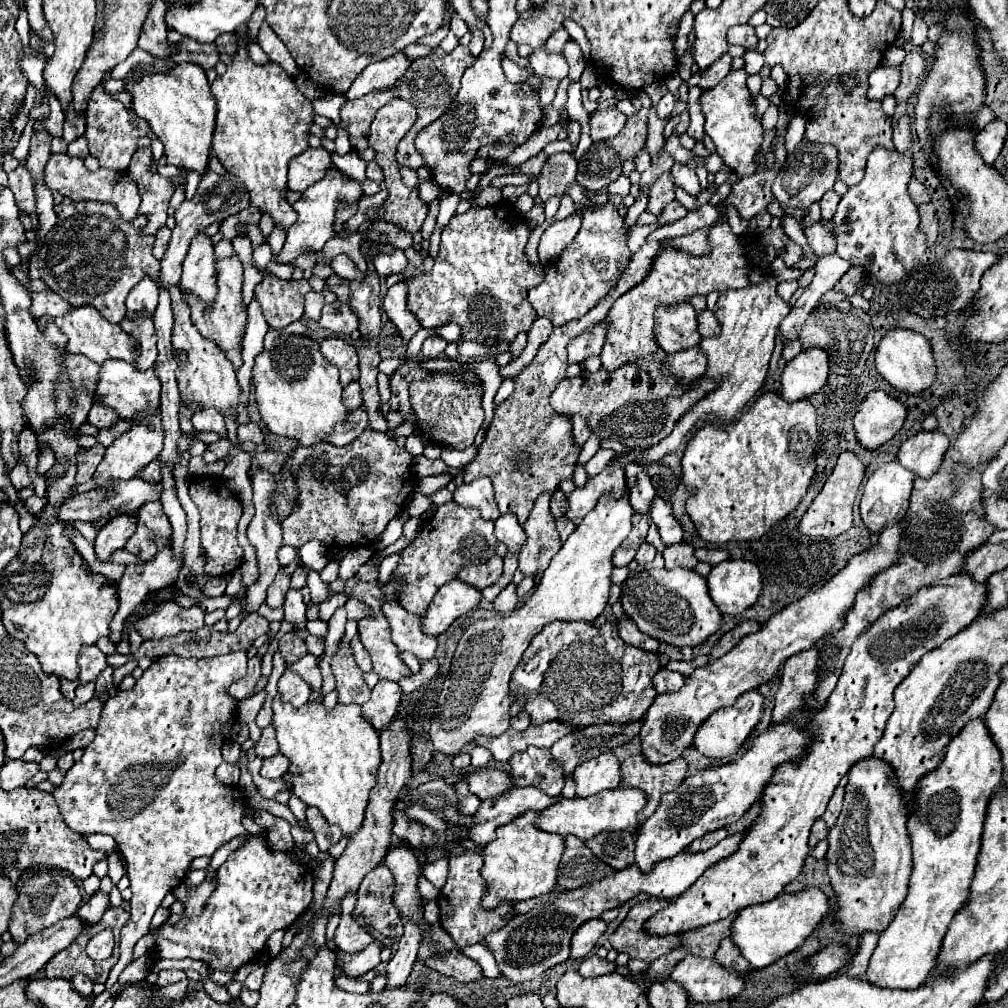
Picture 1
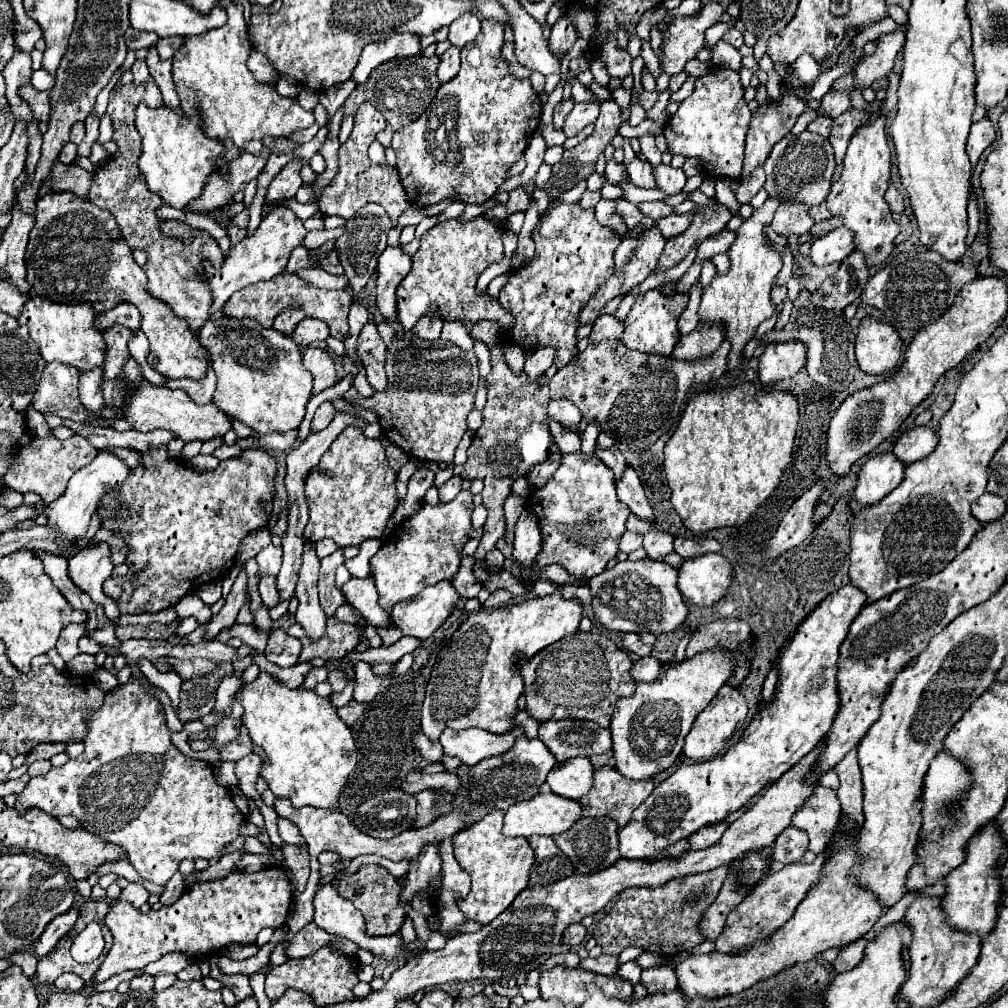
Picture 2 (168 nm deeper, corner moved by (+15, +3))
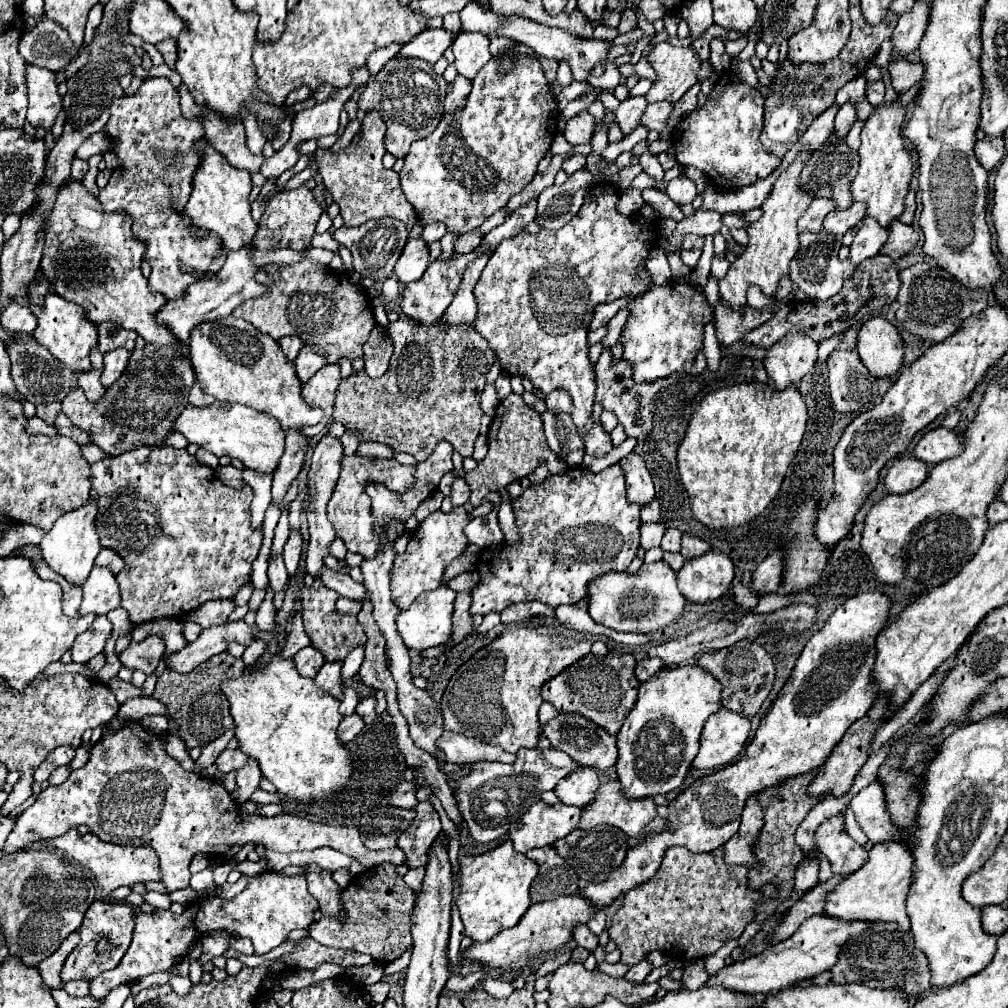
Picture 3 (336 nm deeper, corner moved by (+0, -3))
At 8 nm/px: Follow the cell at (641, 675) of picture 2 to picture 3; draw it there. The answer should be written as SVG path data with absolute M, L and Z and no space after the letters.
M644 658L640 662L636 662L636 668L634 668L634 674L640 682L646 682L652 674L656 674L660 668L662 668L662 660L660 658Z

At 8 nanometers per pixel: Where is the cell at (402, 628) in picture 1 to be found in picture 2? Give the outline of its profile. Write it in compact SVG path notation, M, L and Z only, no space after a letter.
M371 576L367 578L351 578L343 586L343 596L361 612L361 616L371 624L371 626L389 626L391 614L381 610L377 604L377 588Z

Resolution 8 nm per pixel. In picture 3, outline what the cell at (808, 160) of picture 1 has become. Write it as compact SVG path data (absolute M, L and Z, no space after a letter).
M846 144L834 146L834 148L826 148L826 152L816 150L812 154L812 158L808 160L808 164L802 170L802 188L806 192L810 192L812 196L822 196L822 198L832 198L840 210L848 208L854 200L852 200L852 192L850 192L850 184L856 176L858 170L858 152L852 150Z

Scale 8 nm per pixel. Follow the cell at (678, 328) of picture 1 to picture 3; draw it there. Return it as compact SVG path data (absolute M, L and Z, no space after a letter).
M682 282L652 286L626 308L630 310L630 316L622 328L620 344L624 348L622 358L632 366L632 380L636 380L636 384L648 384L692 368L698 352L702 350L704 326L714 322L712 306L698 288Z

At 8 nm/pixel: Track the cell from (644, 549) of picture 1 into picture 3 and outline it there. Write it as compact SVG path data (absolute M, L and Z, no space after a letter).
M654 522L654 524L642 524L640 526L640 546L644 550L650 550L654 546L660 544L662 536L664 536L664 524L662 522Z

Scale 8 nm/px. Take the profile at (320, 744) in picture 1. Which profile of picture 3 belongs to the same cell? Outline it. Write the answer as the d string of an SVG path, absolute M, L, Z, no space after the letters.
M280 654L272 656L272 660L266 664L260 664L260 660L256 660L254 664L246 666L244 672L240 678L224 680L220 684L220 690L226 694L230 702L230 716L234 718L234 726L236 726L234 736L238 740L238 748L246 756L256 758L262 774L276 786L278 792L290 798L318 800L318 798L330 796L332 792L338 792L348 782L354 770L346 746L338 742L338 736L336 736L338 724L342 720L342 714L338 712L340 702L330 694L326 694L324 690L320 690L314 684L314 680L300 676L292 660L282 658Z

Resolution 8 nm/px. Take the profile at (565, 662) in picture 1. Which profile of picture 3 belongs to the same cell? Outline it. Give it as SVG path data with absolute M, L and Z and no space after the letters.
M608 652L604 658L588 654L556 678L548 680L542 688L542 698L550 702L558 712L582 714L584 718L596 722L606 732L616 736L624 724L624 718L634 708L640 688L640 682L634 676L634 664L636 660L632 654Z

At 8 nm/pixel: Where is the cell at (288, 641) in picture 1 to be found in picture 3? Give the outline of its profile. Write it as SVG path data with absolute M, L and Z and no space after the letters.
M306 646L302 648L294 658L294 664L298 668L298 672L306 678L314 678L316 672L320 670L320 666L326 662L324 656L320 656L320 652L314 646Z

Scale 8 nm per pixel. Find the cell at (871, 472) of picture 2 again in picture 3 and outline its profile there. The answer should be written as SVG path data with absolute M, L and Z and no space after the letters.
M900 458L892 464L892 468L888 470L886 476L886 488L892 494L904 494L910 492L914 488L918 488L920 484L924 484L924 480L928 478L928 464L924 464L920 458Z

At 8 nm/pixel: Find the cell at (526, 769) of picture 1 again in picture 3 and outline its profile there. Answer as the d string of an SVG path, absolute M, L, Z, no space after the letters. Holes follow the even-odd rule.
M518 750L514 764L500 764L500 762L484 762L484 764L462 764L460 772L450 774L450 788L454 792L454 798L458 802L460 814L468 826L470 836L476 842L492 842L500 836L504 836L528 808L532 802L536 802L536 794L532 788L536 786L536 780L540 780L542 790L552 790L560 778L574 772L580 764L576 764L568 754L560 750ZM536 752L536 756L532 754ZM542 754L542 756L538 756ZM534 758L542 758L542 762L534 762Z

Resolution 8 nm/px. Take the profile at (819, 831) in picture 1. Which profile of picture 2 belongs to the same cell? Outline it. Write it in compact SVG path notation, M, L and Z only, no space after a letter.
M787 826L775 840L773 858L781 864L793 864L803 858L807 852L807 834L793 826Z

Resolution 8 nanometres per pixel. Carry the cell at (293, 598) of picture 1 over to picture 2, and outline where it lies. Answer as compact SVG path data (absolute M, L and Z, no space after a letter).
M263 576L261 582L259 582L259 594L263 598L263 604L267 608L273 608L277 606L281 600L279 600L279 590L277 590L277 582L275 582L275 576Z

